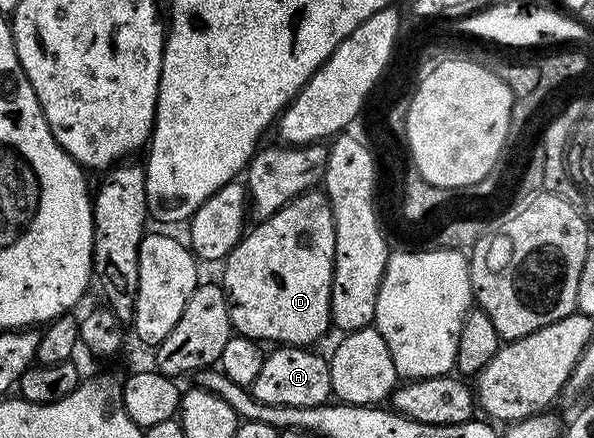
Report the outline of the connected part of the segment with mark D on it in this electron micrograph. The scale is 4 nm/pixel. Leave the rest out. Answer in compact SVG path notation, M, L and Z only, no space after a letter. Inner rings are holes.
M325 193L301 194L284 208L280 208L276 216L257 223L253 229L243 234L221 267L223 270L220 285L226 291L226 299L230 301L231 327L241 337L252 338L262 344L270 342L269 344L307 348L318 344L314 342L320 341L332 330L330 293L333 290L335 252L333 212Z

